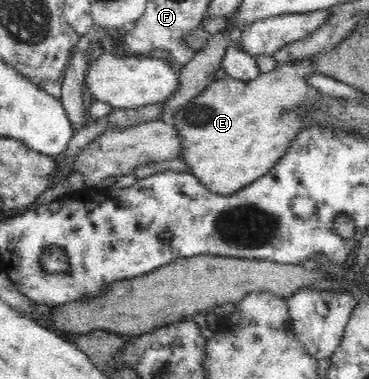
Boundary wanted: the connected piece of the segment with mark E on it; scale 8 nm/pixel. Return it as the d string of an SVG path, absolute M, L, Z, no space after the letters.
M304 59L280 64L253 80L240 81L227 76L224 80L212 82L208 89L196 96L169 120L183 139L180 160L188 164L192 174L205 187L219 195L236 193L236 190L265 177L278 165L280 157L287 153L297 133L304 128L312 127L312 117L315 117L316 113L324 113L324 109L330 109L332 105L348 103L348 99L325 95L314 87L309 82L309 77L316 73L315 64L312 64L311 60Z

